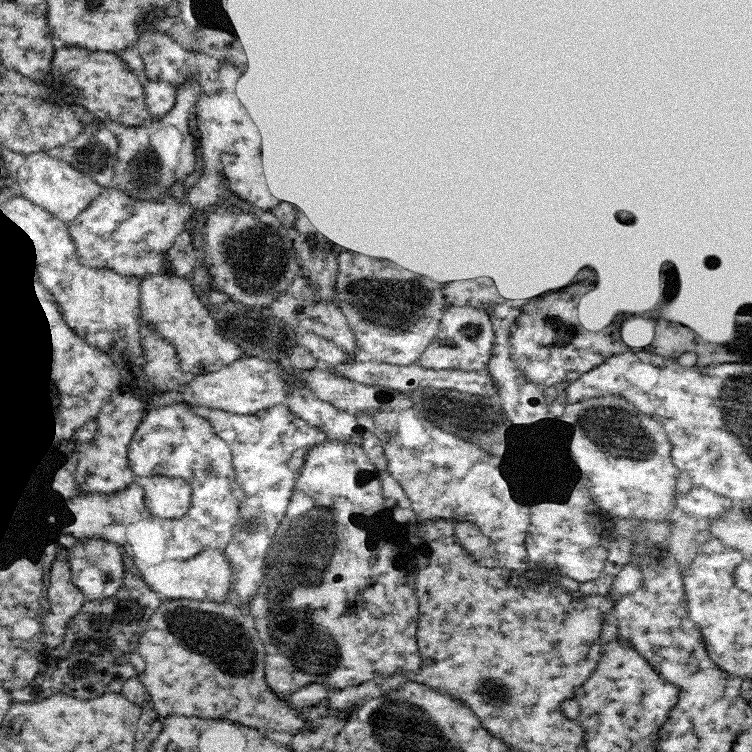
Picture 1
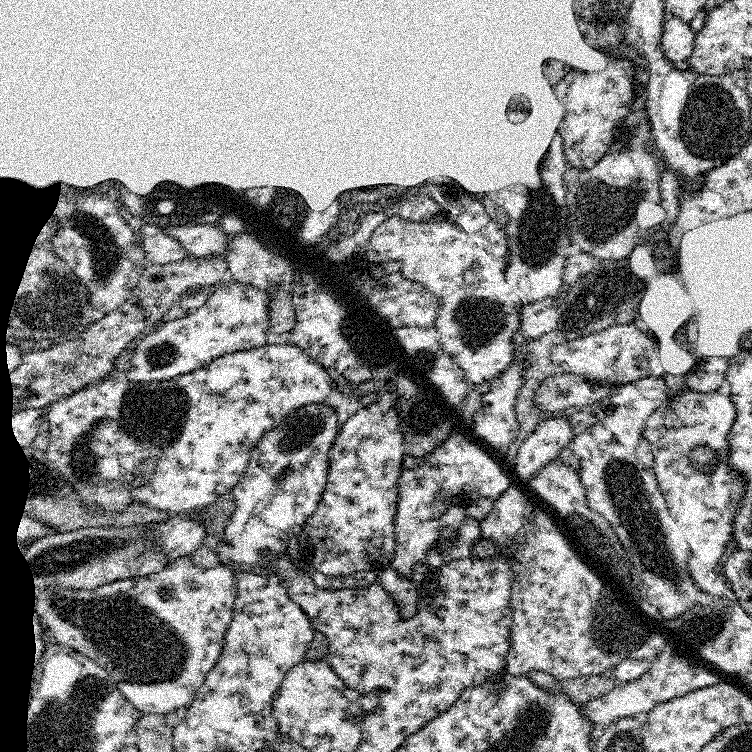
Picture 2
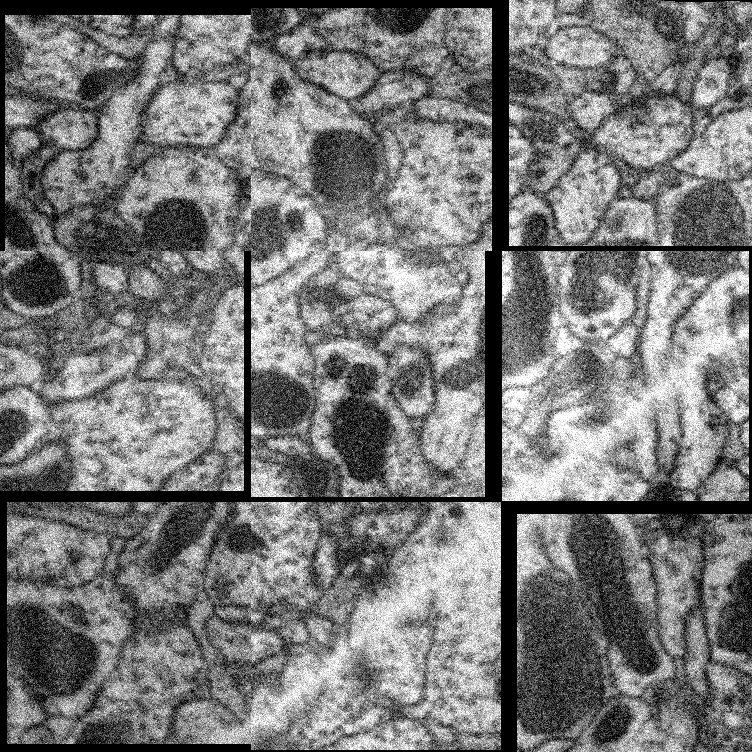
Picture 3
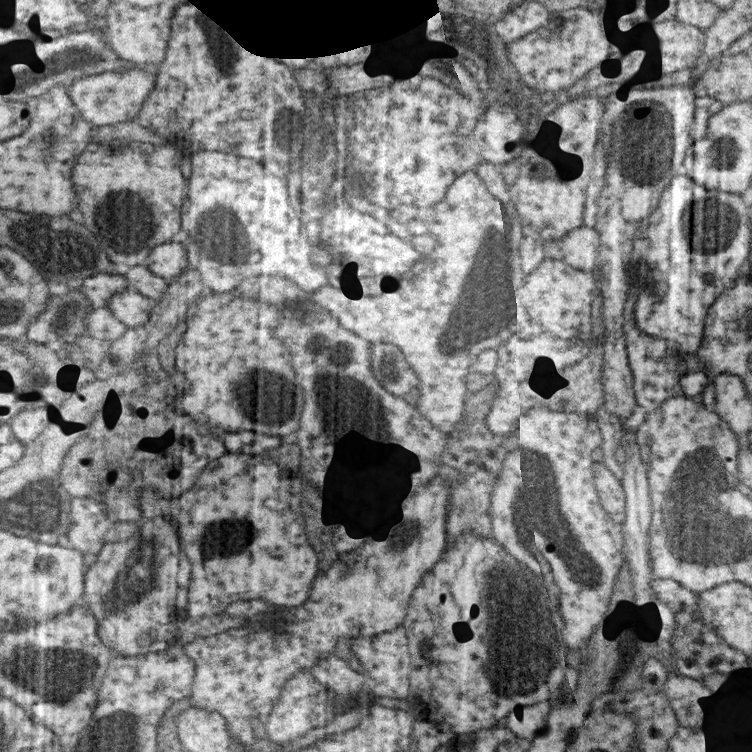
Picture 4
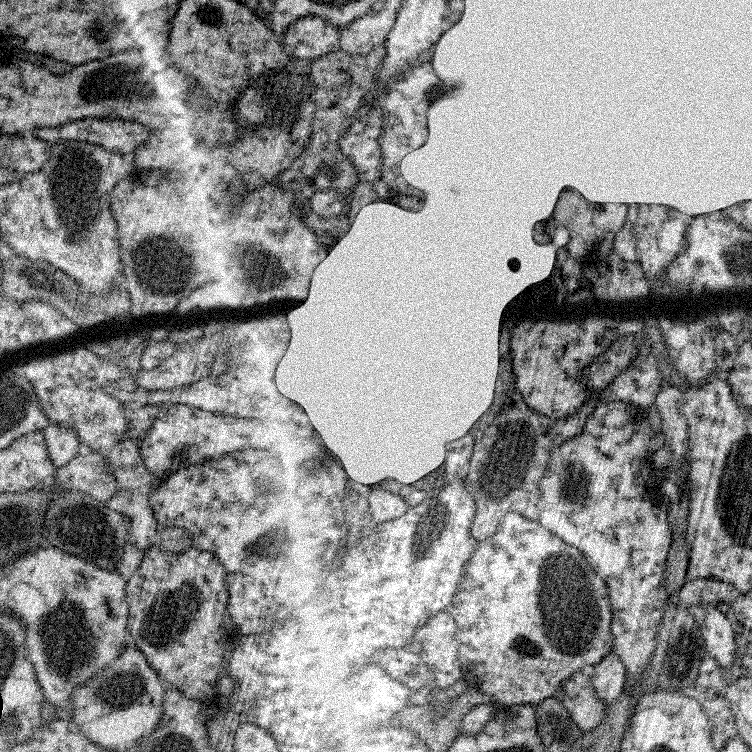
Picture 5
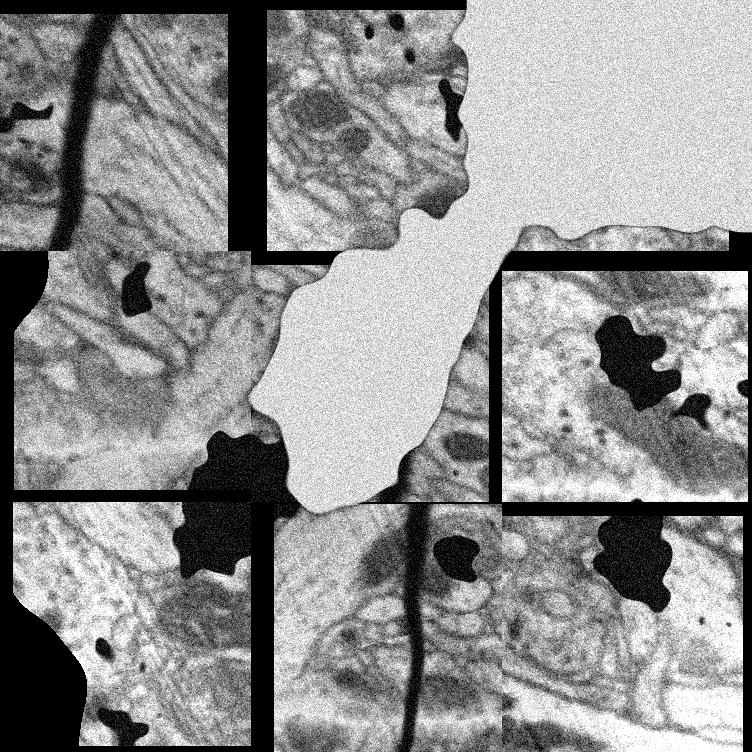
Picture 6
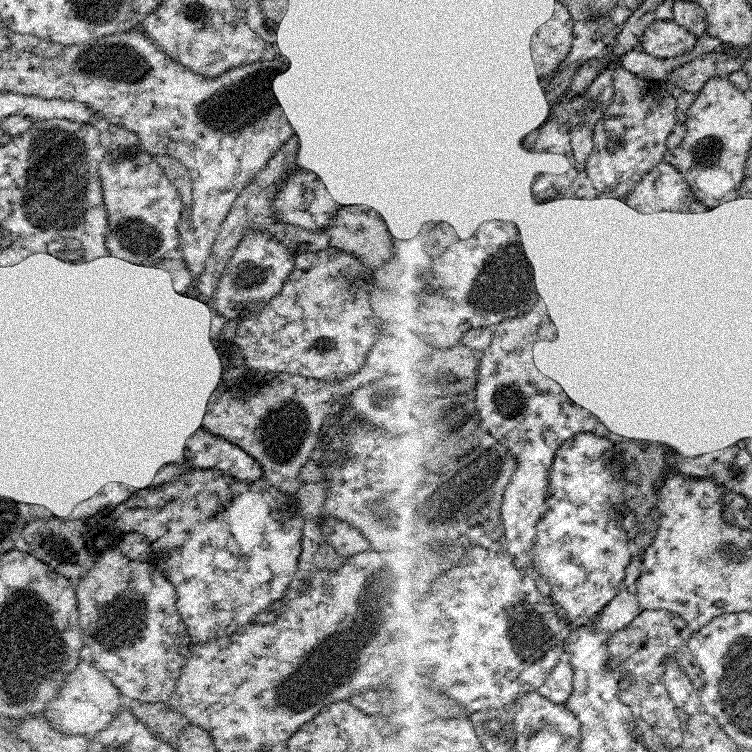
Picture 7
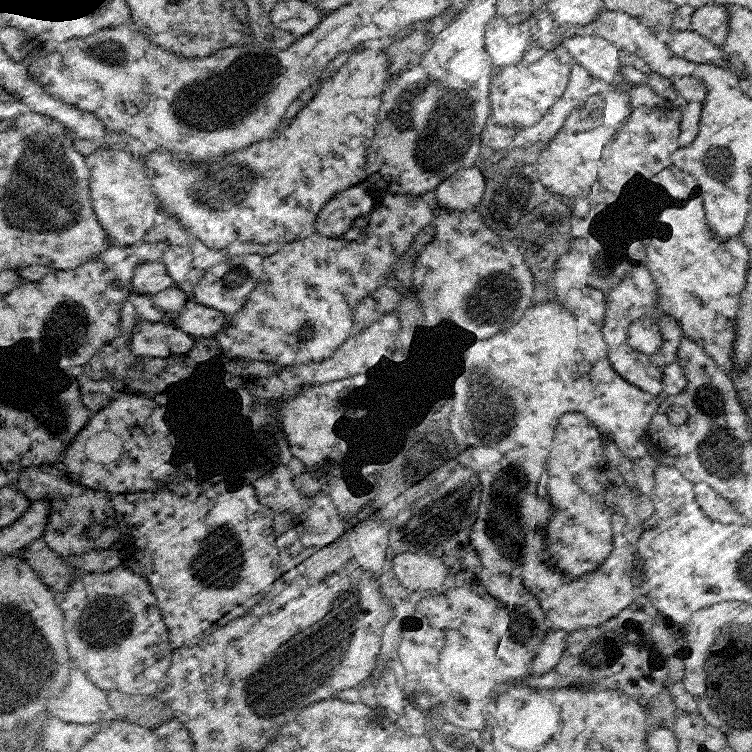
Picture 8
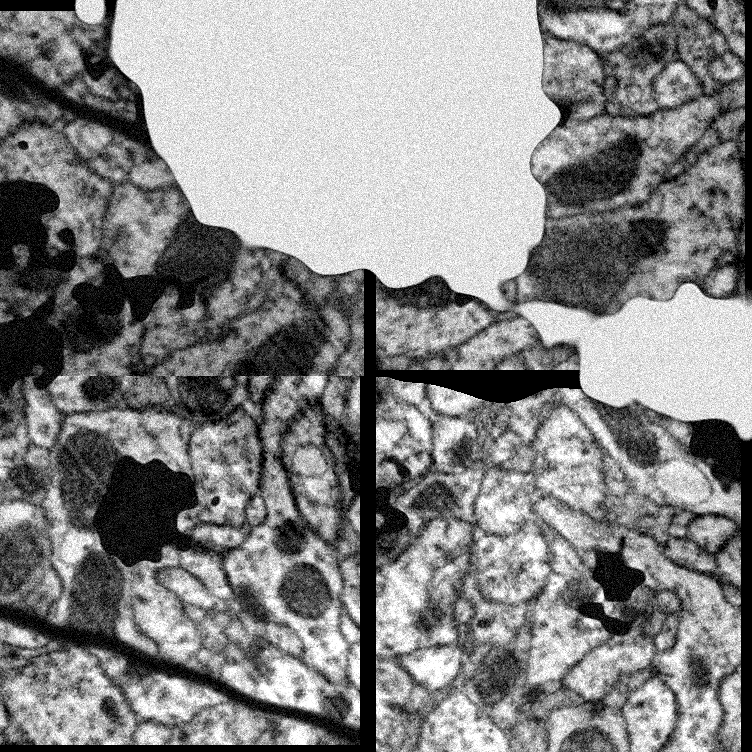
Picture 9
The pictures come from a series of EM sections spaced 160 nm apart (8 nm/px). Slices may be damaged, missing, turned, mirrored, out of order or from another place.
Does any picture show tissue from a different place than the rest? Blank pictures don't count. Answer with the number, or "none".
6

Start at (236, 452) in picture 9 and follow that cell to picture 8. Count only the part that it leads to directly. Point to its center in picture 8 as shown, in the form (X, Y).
(635, 297)

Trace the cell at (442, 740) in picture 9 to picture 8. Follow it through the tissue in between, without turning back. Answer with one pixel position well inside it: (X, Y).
(473, 285)

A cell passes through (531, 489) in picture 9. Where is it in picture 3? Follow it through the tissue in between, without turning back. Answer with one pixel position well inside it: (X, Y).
(590, 110)

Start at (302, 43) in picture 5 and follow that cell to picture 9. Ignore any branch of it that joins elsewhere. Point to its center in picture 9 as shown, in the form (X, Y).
(676, 86)

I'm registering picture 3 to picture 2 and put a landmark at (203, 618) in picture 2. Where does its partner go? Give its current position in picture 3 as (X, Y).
(109, 629)

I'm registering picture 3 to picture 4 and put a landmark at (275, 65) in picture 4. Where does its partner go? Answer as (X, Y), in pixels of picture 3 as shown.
(327, 91)

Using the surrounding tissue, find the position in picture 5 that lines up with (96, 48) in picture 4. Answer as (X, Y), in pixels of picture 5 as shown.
(119, 75)

